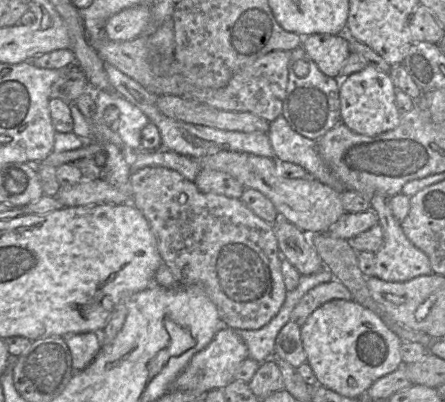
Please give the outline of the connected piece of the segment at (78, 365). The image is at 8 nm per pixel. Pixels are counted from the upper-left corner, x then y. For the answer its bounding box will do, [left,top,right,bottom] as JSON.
[63,332,101,375]

